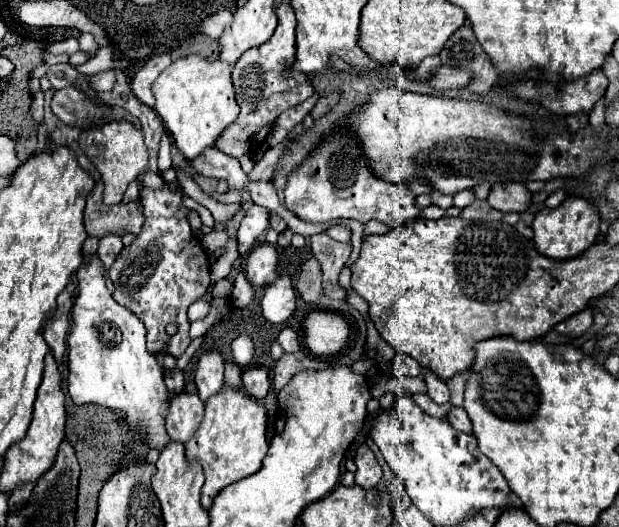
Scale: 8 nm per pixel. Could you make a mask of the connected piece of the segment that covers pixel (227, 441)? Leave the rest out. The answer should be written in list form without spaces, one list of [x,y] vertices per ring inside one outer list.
[[[224,383],[224,389],[204,403],[206,415],[196,429],[192,441],[186,445],[186,455],[196,459],[206,475],[202,487],[202,507],[208,509],[212,499],[230,483],[240,481],[256,473],[262,467],[262,459],[268,451],[266,443],[266,409],[254,397],[248,397],[244,389],[234,389]]]

